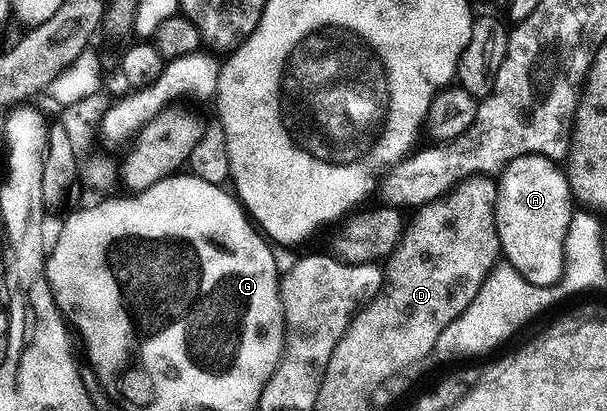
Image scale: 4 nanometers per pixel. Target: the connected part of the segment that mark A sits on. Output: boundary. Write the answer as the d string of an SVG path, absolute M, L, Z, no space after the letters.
M537 153L535 155L523 155L519 159L511 159L511 163L507 163L505 168L501 170L496 178L497 183L497 202L495 203L495 227L499 235L499 243L501 244L501 257L508 264L515 267L515 271L519 271L519 275L523 275L523 279L527 279L527 283L532 285L553 285L558 280L562 270L564 269L564 253L565 253L565 235L567 227L571 223L575 212L575 202L572 193L569 191L569 181L566 179L562 166L558 162L541 157Z

